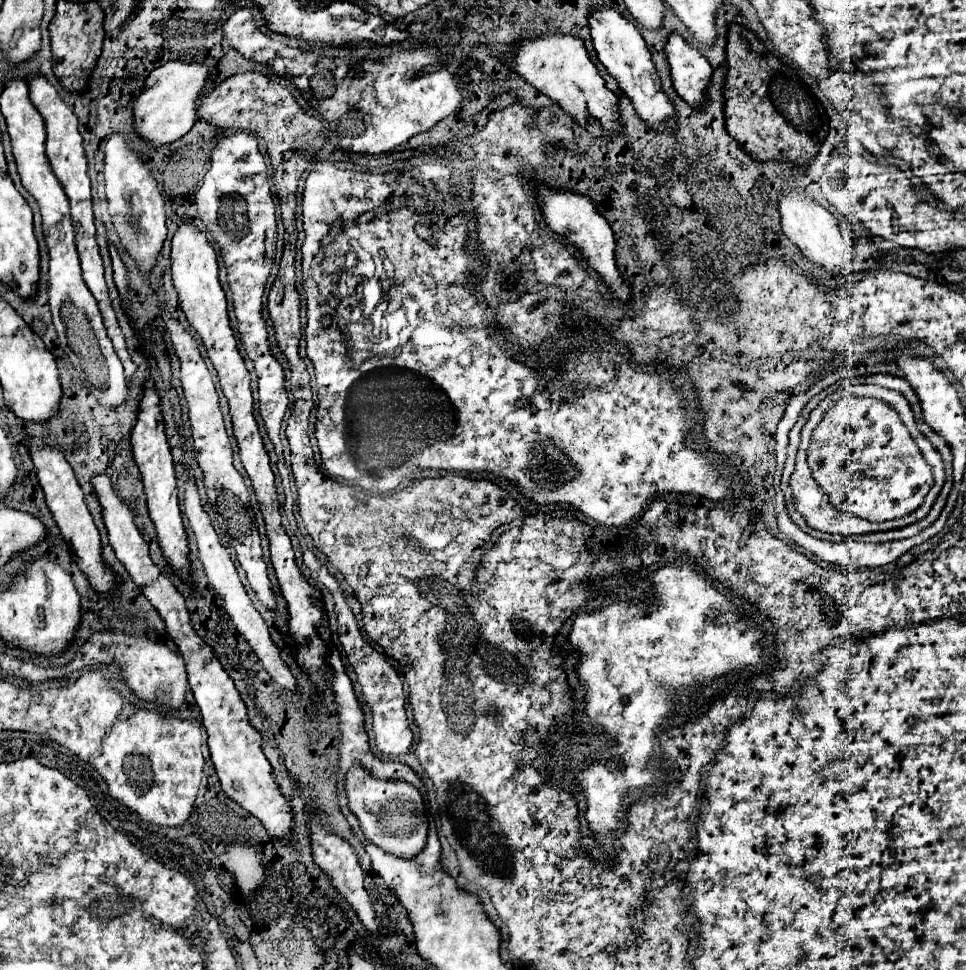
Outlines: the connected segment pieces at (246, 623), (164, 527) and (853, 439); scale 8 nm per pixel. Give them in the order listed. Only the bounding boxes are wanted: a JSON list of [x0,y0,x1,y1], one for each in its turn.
[[184,478,296,690],[130,378,190,580],[808,396,934,522]]

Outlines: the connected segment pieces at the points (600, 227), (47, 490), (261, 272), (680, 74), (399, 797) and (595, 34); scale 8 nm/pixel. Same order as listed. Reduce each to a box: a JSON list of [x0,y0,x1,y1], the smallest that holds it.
[[538,186,630,300],[30,444,116,594],[196,132,290,484],[664,32,712,108],[346,766,428,858],[588,6,674,130]]

